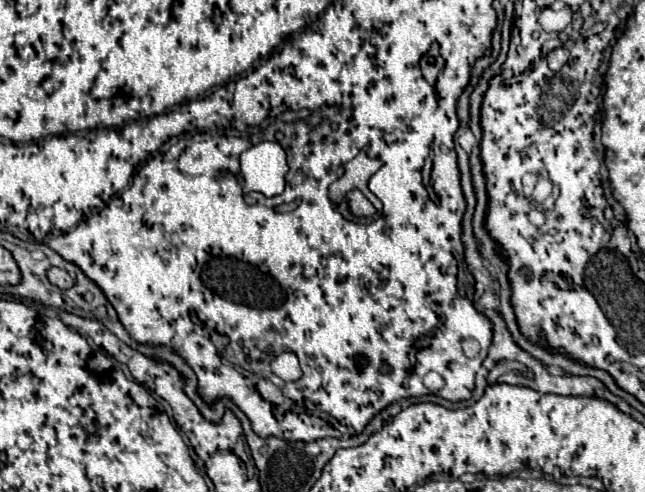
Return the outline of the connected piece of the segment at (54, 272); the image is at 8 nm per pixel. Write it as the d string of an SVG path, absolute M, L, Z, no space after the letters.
M50 268L48 270L48 280L52 280L52 284L58 286L58 288L62 288L62 290L66 290L66 288L70 288L74 284L74 280L62 268Z

